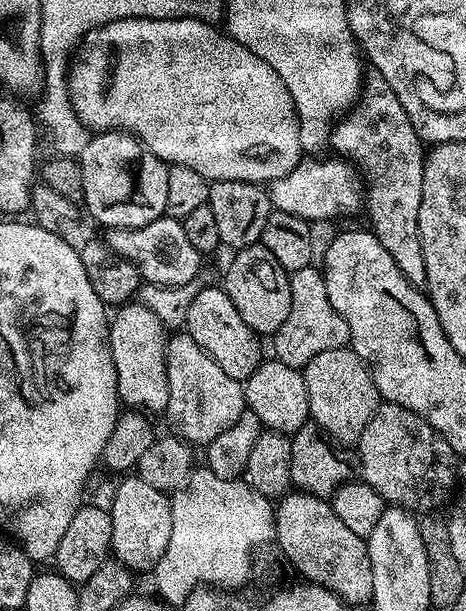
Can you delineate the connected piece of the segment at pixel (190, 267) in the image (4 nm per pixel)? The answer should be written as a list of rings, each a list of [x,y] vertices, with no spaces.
[[[164,216],[144,226],[113,226],[106,231],[106,234],[107,246],[117,256],[128,258],[139,269],[140,279],[144,283],[152,286],[180,286],[181,284],[189,284],[189,280],[200,277],[199,262],[201,262],[201,255],[197,252],[197,248],[193,248],[193,244],[189,244],[189,239],[185,237],[185,228],[180,219]]]

